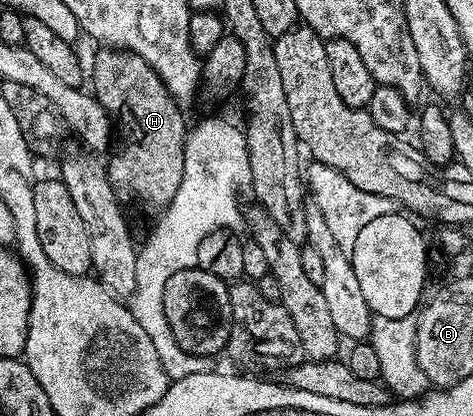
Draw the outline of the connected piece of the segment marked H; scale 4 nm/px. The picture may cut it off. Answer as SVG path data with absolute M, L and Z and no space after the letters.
M102 47L99 50L94 57L92 94L107 109L111 118L116 119L117 124L118 121L122 124L122 137L126 140L122 153L116 154L106 165L108 179L119 201L129 203L137 200L142 209L166 210L180 188L184 172L184 147L188 122L186 123L186 117L182 114L183 106L175 101L168 87L160 79L160 75L156 75L153 67L144 59L140 59L140 55L113 47Z

